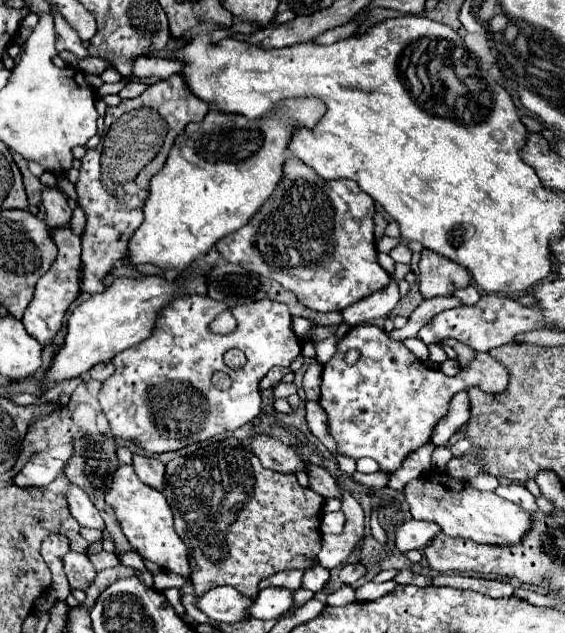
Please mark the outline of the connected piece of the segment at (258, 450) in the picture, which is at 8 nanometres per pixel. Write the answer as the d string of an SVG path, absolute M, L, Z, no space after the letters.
M253 433L251 437L251 451L261 461L263 467L279 471L279 473L297 473L303 471L303 461L289 445L265 435Z

